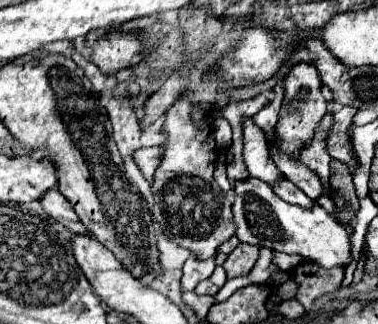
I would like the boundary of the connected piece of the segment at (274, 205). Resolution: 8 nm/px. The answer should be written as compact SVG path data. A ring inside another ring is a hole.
M253 177L237 183L235 193L237 195L233 201L233 215L237 223L237 239L241 243L269 247L287 255L301 255L327 269L349 265L349 235L321 205L289 205L271 191L271 185Z

